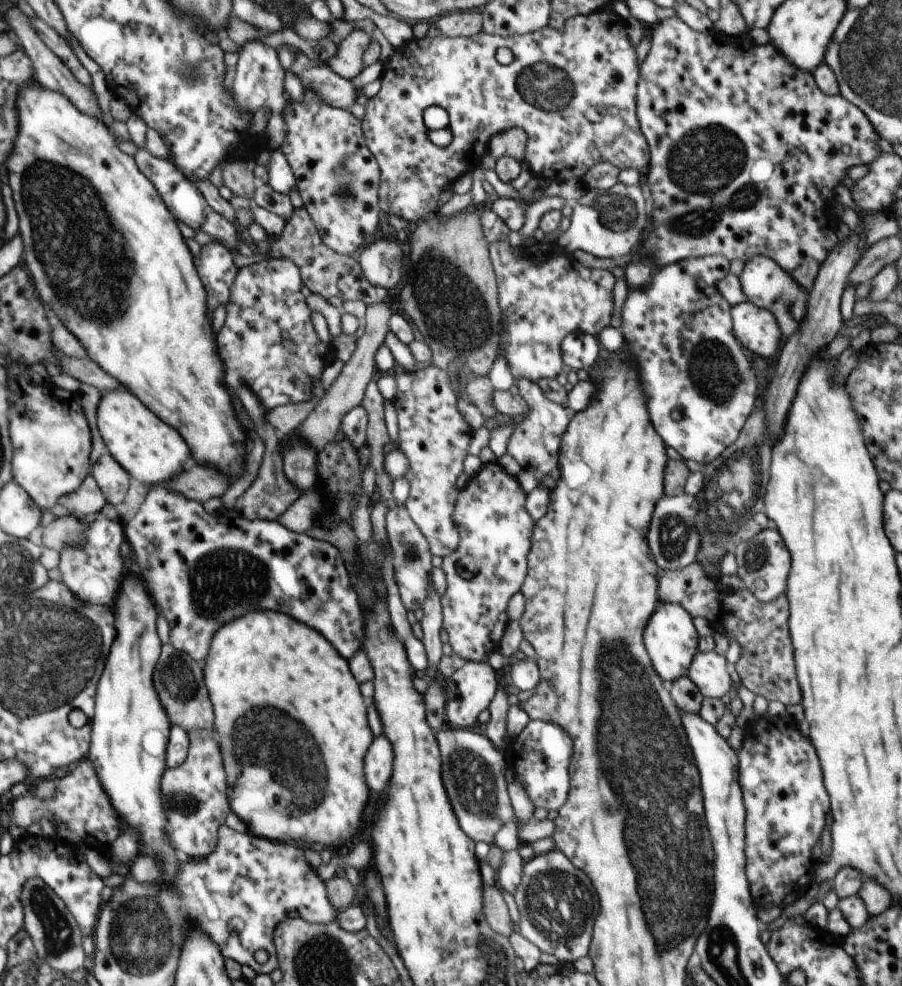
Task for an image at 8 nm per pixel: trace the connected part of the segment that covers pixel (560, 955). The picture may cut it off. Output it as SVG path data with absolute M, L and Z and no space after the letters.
M560 850L549 851L540 856L533 857L524 863L522 882L513 894L521 914L520 934L533 942L542 952L554 954L560 962L570 961L574 963L581 956L588 955L590 938L592 938L592 926L600 910L600 902L596 896L596 890L588 876L572 866L572 862Z

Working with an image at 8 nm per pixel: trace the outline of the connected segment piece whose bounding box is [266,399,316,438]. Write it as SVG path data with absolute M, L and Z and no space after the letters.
M314 399L301 403L286 403L268 412L268 422L274 422L278 428L278 438L284 438L288 432L296 430L314 410Z

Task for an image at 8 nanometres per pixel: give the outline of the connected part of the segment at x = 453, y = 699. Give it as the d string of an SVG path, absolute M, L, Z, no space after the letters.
M464 662L447 680L448 686L443 690L446 697L445 716L448 727L468 728L476 722L478 714L489 708L499 687L497 674L488 663Z

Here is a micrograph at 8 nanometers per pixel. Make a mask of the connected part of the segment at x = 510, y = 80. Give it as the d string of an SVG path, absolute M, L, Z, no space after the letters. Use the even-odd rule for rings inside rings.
M608 10L591 12L588 15L578 15L569 18L562 29L555 29L548 25L540 30L528 34L510 35L499 37L489 35L483 30L471 37L449 37L434 36L434 38L424 37L423 39L413 38L410 42L398 46L394 53L384 63L384 72L381 76L381 89L374 97L367 100L365 105L365 116L361 120L363 133L367 147L372 152L373 157L378 161L380 169L380 184L378 187L379 205L381 210L389 215L406 219L414 225L416 220L426 220L438 210L438 199L440 194L458 180L462 175L472 174L473 170L480 166L480 160L486 153L486 146L494 136L512 128L523 128L527 134L527 145L525 146L525 161L534 176L554 182L566 182L570 179L582 180L591 166L599 162L609 162L619 169L634 168L642 170L649 166L649 144L641 131L637 117L637 82L640 76L639 66L636 62L636 48L630 42L625 28L626 21L617 13ZM501 46L510 48L513 60L508 65L498 63L496 50ZM430 106L442 106L449 114L449 128L452 132L452 141L445 147L437 146L428 139L429 130L424 126L423 114Z

